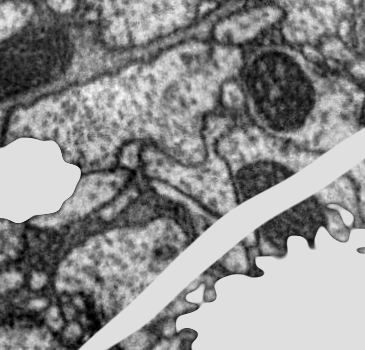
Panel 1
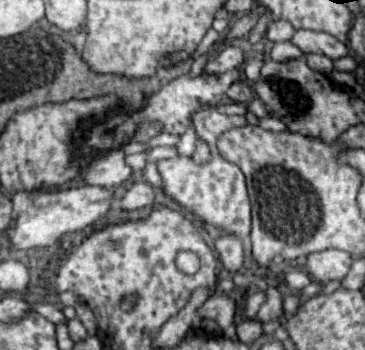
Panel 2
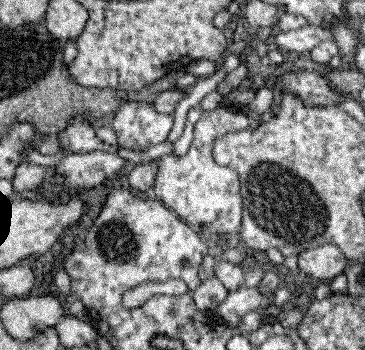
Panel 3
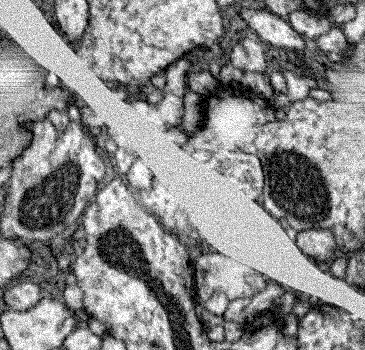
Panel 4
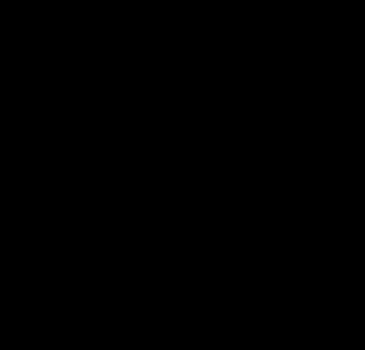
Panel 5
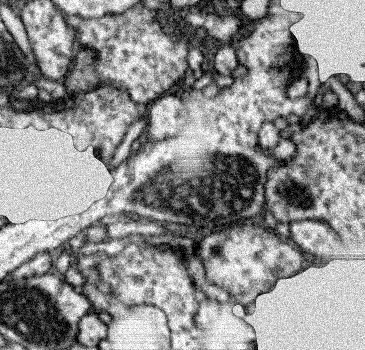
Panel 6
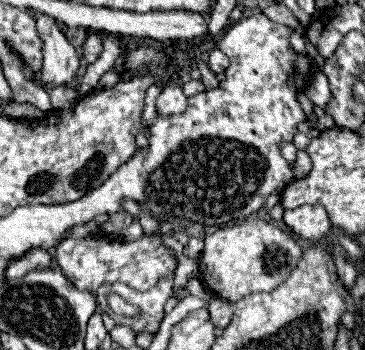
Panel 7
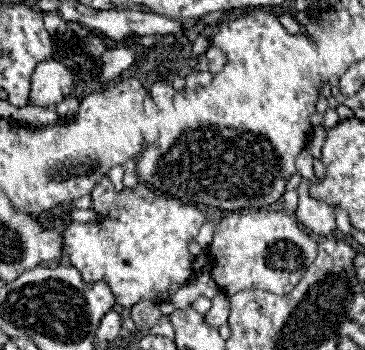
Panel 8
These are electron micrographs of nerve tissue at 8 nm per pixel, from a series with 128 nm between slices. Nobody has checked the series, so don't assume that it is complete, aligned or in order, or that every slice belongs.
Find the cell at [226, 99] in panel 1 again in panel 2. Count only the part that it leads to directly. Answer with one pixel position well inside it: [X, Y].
[239, 93]

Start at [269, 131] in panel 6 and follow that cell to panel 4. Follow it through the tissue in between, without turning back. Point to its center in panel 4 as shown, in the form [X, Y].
[260, 84]

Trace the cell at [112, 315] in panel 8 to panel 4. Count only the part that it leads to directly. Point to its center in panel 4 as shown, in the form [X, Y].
[81, 342]

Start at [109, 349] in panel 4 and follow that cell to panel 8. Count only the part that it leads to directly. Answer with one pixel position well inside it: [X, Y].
[146, 314]

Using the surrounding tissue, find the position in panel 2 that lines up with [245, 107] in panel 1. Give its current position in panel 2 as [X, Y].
[249, 109]

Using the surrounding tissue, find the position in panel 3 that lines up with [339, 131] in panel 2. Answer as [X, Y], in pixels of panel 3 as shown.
[335, 129]

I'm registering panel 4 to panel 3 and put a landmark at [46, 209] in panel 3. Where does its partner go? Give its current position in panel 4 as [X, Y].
[37, 231]

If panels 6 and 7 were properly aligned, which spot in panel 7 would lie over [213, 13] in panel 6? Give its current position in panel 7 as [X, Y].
[209, 18]

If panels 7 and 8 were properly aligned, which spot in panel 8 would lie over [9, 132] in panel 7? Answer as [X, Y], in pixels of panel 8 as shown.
[3, 125]

